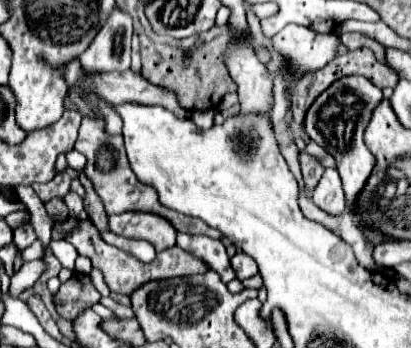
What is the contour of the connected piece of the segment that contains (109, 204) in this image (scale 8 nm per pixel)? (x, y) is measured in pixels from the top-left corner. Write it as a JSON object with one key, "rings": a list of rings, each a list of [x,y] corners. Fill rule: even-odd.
{"rings":[[[83,116],[75,150],[79,150],[81,154],[87,156],[85,174],[93,182],[97,194],[101,196],[107,214],[121,214],[121,212],[133,212],[133,210],[151,212],[151,214],[157,214],[157,216],[169,220],[175,226],[177,232],[205,234],[205,236],[211,236],[211,238],[221,238],[221,232],[213,230],[211,226],[205,226],[205,222],[201,222],[197,218],[189,218],[185,214],[177,214],[175,210],[167,210],[165,206],[161,206],[157,192],[153,188],[141,184],[137,180],[137,176],[133,174],[133,170],[129,170],[129,162],[125,158],[125,148],[123,148],[123,138],[105,134],[105,122],[101,122],[101,118]]]}

